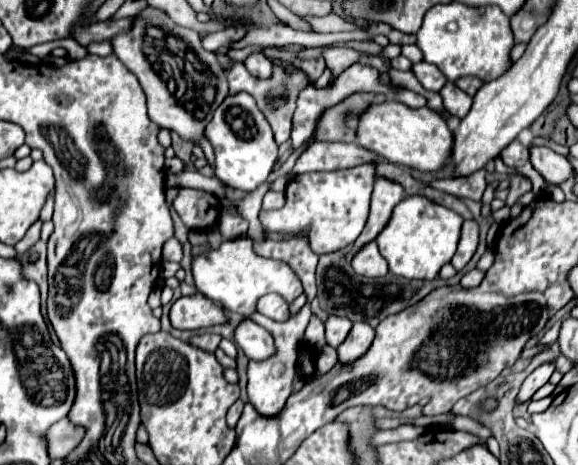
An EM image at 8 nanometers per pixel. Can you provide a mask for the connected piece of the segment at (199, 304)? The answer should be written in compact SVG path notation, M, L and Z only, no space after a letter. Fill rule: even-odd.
M194 293L190 297L180 297L170 309L170 321L176 329L202 329L212 325L222 325L228 321L224 309L218 301L204 297L202 293Z

